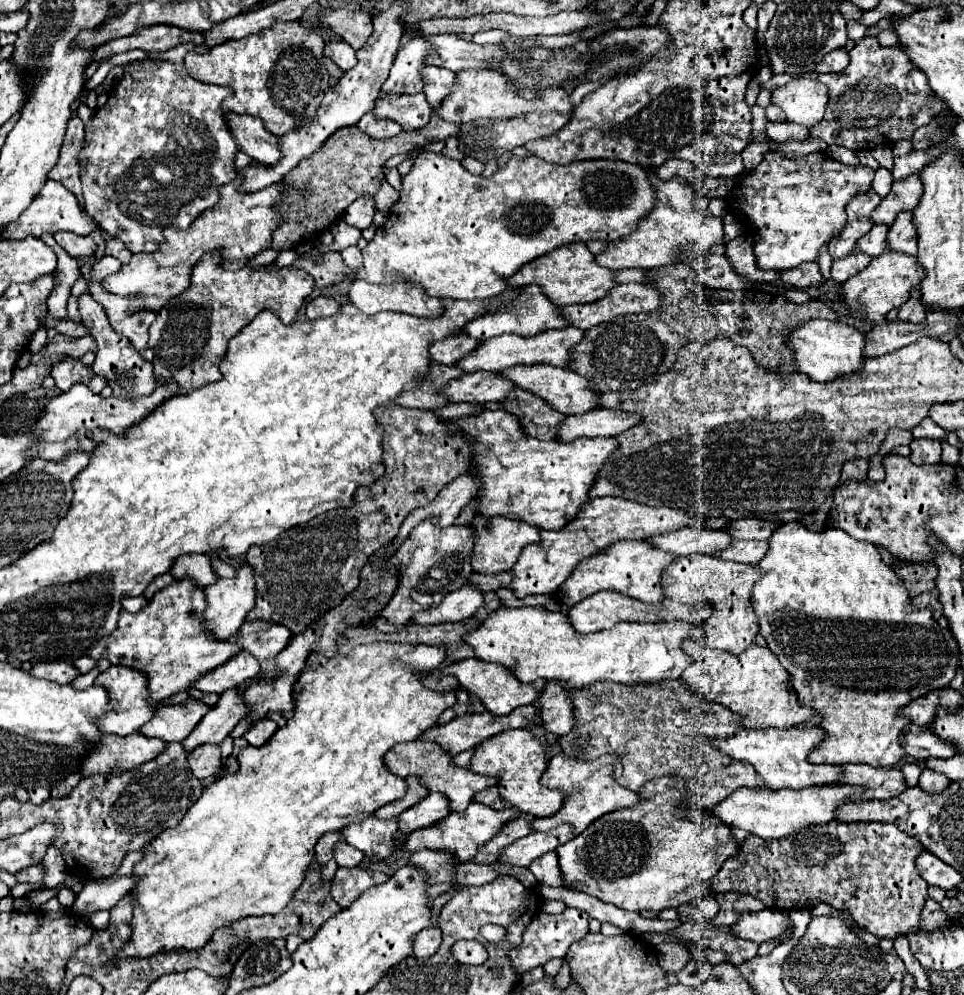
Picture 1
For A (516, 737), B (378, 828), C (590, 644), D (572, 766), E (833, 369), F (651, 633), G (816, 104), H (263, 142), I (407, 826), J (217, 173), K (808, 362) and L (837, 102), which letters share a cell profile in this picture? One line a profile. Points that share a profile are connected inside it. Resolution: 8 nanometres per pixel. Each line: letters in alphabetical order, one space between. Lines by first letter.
A
B
C F
D
E K
G
H
I
J
L

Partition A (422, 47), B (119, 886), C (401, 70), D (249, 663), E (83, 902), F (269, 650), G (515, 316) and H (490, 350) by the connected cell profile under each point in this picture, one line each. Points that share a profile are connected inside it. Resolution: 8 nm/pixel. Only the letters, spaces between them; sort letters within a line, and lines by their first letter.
A C
B E
D
F
G
H

